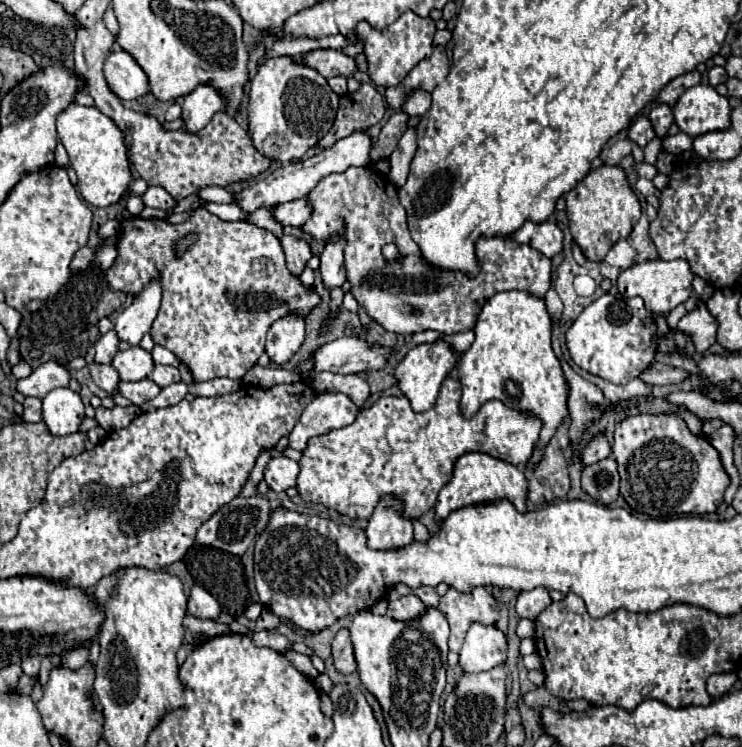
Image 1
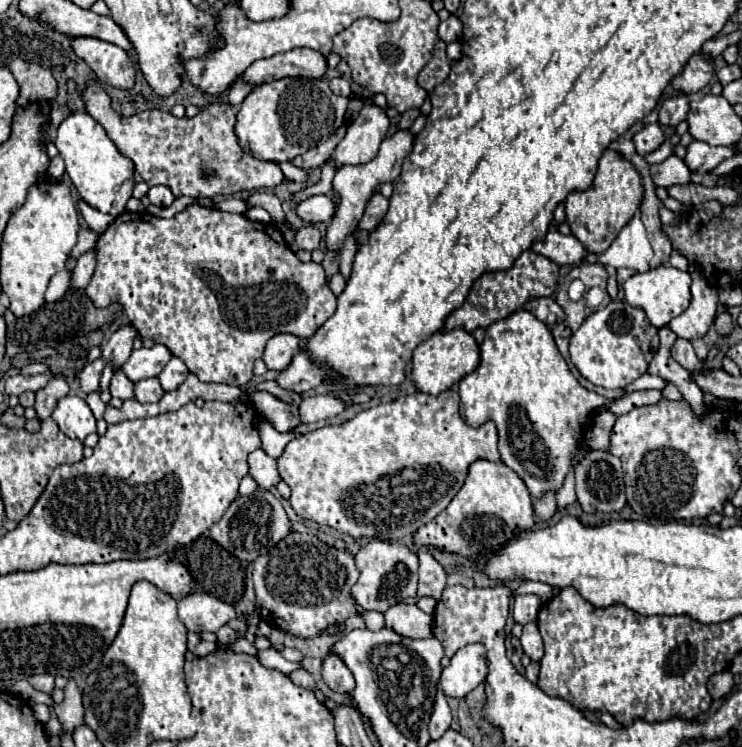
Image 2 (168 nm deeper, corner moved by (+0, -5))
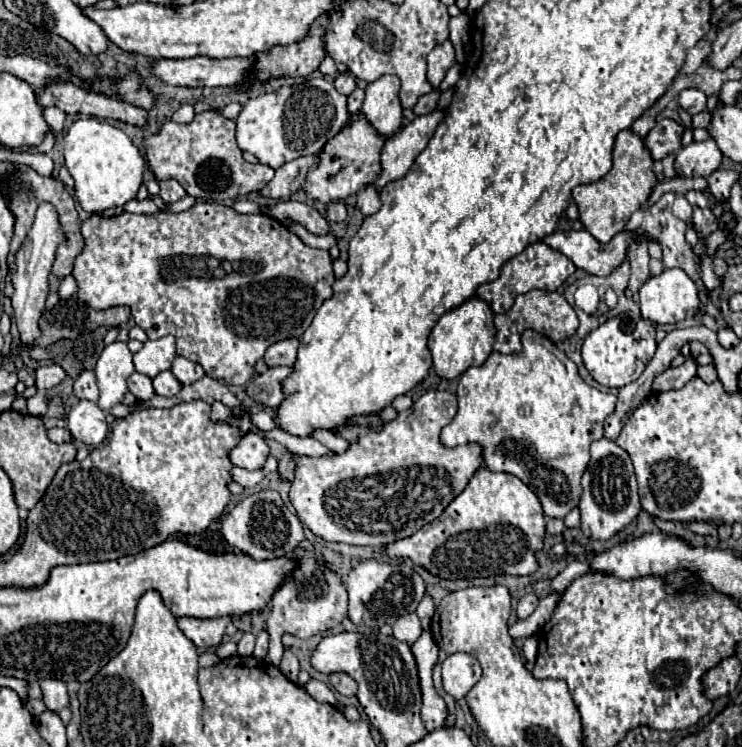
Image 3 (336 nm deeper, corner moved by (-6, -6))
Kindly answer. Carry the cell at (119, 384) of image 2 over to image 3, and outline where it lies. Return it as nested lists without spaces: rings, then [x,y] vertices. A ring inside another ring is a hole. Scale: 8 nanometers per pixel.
[[[133,372],[129,376],[129,382],[127,384],[129,384],[129,392],[133,392],[141,400],[149,400],[155,394],[153,384],[151,384],[151,378],[145,376],[145,374],[141,374],[141,372]]]

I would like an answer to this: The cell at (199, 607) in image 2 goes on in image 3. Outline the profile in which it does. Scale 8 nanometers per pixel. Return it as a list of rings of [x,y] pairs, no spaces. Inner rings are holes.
[[[229,616],[199,620],[199,618],[179,618],[177,624],[181,632],[197,646],[197,648],[213,648],[221,644],[225,636],[225,628],[231,622]]]

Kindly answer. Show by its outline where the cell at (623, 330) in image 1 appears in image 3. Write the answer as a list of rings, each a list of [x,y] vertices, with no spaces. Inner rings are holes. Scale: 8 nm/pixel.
[[[625,312],[607,320],[597,330],[593,330],[585,338],[581,354],[583,354],[583,362],[589,374],[599,384],[607,388],[621,388],[641,376],[645,366],[653,358],[655,348],[657,348],[655,326],[649,320],[643,320],[637,312]]]

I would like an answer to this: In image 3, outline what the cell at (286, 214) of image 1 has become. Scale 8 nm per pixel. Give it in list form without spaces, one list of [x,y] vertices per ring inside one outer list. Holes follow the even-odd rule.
[[[333,202],[327,206],[327,216],[329,216],[329,220],[341,222],[347,218],[347,206],[343,202]]]

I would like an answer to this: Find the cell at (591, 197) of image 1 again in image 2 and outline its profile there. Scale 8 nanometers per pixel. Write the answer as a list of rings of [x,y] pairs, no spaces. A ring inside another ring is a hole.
[[[607,149],[599,161],[593,185],[587,191],[575,191],[565,199],[565,213],[571,233],[583,243],[589,253],[601,255],[615,241],[619,231],[631,221],[643,199],[641,177],[635,167],[619,153]]]

